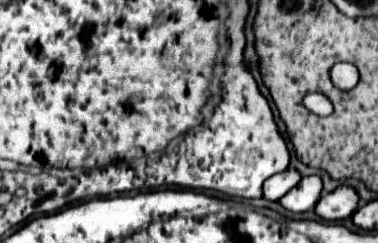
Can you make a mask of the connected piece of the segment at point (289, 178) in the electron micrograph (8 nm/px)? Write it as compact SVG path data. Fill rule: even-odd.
M284 171L284 173L278 173L274 177L270 177L268 181L264 181L264 187L262 187L262 197L268 199L268 201L278 201L282 195L286 195L294 185L298 185L300 181L300 175L298 171Z

